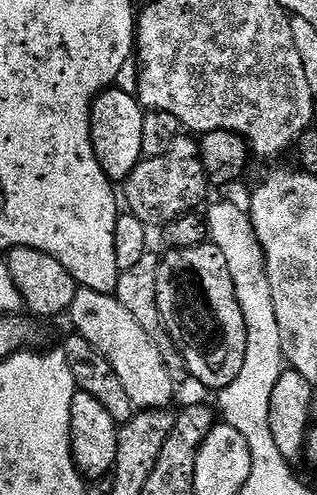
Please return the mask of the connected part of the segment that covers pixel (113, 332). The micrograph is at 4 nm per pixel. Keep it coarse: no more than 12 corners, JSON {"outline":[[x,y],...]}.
{"outline":[[78,288],[76,334],[113,366],[136,410],[175,395],[160,350],[114,295]]}

